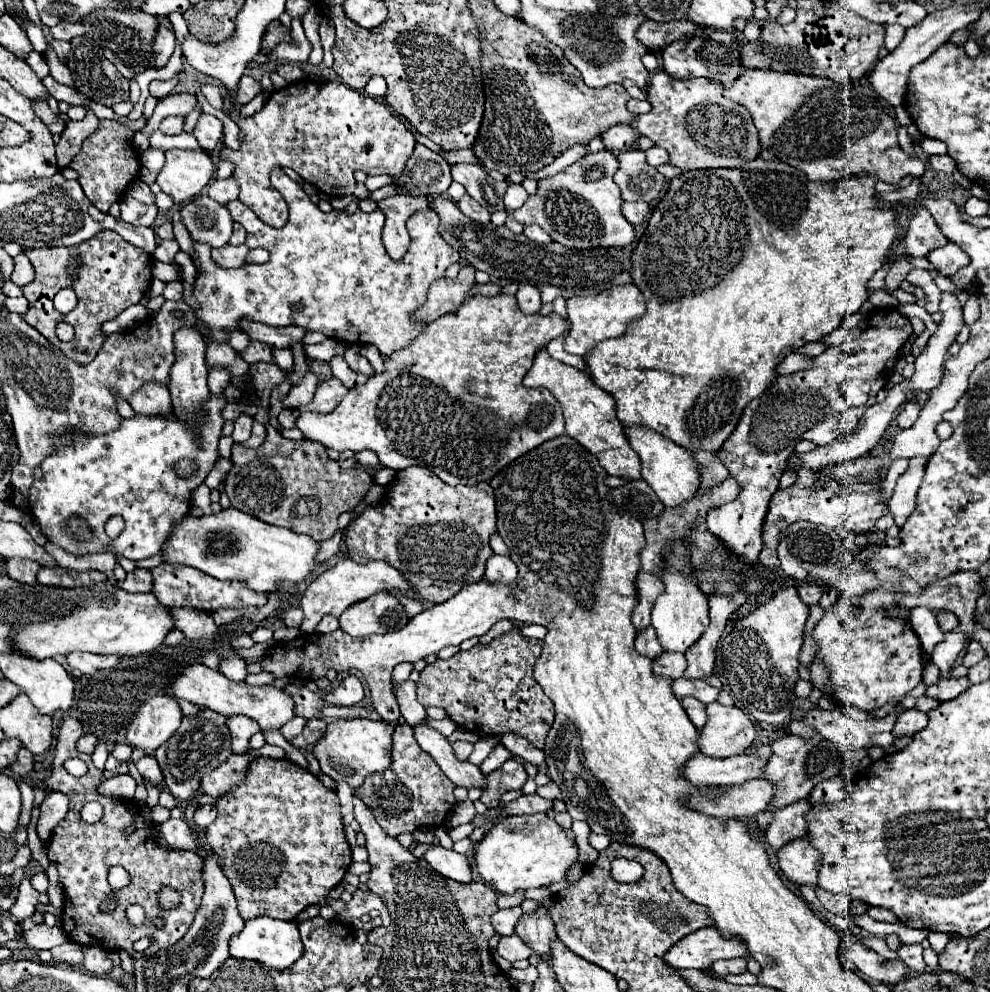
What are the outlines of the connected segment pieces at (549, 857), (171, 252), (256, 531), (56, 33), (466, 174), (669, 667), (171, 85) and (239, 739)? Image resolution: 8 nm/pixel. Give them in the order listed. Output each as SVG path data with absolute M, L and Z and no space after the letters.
M548 814L510 816L486 830L484 838L474 846L476 874L500 894L560 882L576 860L578 846L572 844L568 834Z
M162 240L160 244L158 244L158 248L156 248L156 252L154 252L154 260L162 260L162 262L172 262L174 260L174 256L176 256L176 252L178 252L180 248L178 248L178 244L172 244L172 242L168 242L168 240Z
M226 508L200 518L186 514L170 532L166 546L162 546L162 560L192 566L218 580L240 580L252 590L268 594L276 584L282 588L294 586L320 568L314 560L316 552L318 542L310 536L270 526L236 508Z
M60 22L55 27L50 28L50 34L56 40L70 40L74 36L82 36L84 28L80 26L80 23Z
M452 164L452 178L454 182L460 182L466 192L486 210L496 212L496 210L504 210L504 190L506 190L506 182L496 182L494 178L490 178L490 174L480 166L480 164Z
M662 652L660 658L652 660L652 670L654 674L666 676L666 678L682 678L684 670L686 670L686 658L684 654L674 654L674 652Z
M178 74L174 76L174 78L170 78L170 80L152 80L149 85L150 96L154 96L154 98L164 98L164 96L168 96L174 88L176 88L176 84L178 84Z
M234 716L234 718L226 718L226 726L230 730L230 738L232 738L232 750L234 754L244 754L250 742L250 736L260 732L260 726L246 716Z

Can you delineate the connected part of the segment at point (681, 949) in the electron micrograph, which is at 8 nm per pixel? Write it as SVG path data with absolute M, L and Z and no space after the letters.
M714 926L692 932L690 936L678 940L664 956L664 962L672 968L698 968L710 970L714 960L746 956L746 946L742 940L726 940L718 934Z

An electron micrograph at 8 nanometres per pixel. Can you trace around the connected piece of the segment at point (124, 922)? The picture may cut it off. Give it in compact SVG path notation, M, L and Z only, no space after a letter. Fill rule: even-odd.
M64 718L62 724L60 724L60 730L58 730L58 744L56 744L56 750L54 750L54 762L52 762L52 774L48 778L44 778L44 788L50 790L50 792L62 792L70 798L70 806L68 806L68 814L62 822L58 822L58 826L54 828L50 840L48 840L48 858L50 862L54 862L56 870L58 870L58 878L60 878L60 884L64 888L64 914L62 914L62 930L64 934L72 940L72 942L78 942L82 946L98 946L98 948L104 948L108 952L116 952L116 950L126 950L132 958L142 958L144 954L156 954L158 950L166 948L166 946L172 946L174 942L178 942L178 938L182 938L186 934L186 930L190 928L190 922L194 920L194 914L198 910L198 902L202 898L202 892L204 892L204 880L202 880L202 858L196 854L196 852L182 852L182 850L162 850L158 846L158 838L156 834L152 832L152 824L148 820L142 818L140 810L136 810L134 802L128 802L128 800L120 800L120 798L114 798L114 796L102 796L96 788L100 782L104 782L104 772L98 770L94 764L92 764L92 758L90 754L80 754L76 750L76 742L78 738L82 736L82 724L76 720L76 718ZM74 756L80 756L86 764L88 764L88 774L76 778L76 776L70 776L66 770L64 770L64 762L68 758L74 758ZM88 800L98 800L102 806L104 806L104 816L100 818L100 822L96 824L86 824L82 818L80 818L80 810L82 806L88 802ZM126 826L136 826L136 832L130 834L130 836L124 836L124 828ZM112 866L122 866L128 870L128 874L132 876L132 882L118 890L116 892L116 902L118 902L118 908L112 912L112 914L102 914L98 910L98 904L102 904L104 900L108 900L108 896L112 894L112 888L108 884L108 870ZM162 886L170 886L174 888L178 894L180 894L180 904L176 908L162 908L158 906L158 892ZM130 904L140 904L144 910L146 910L146 920L140 924L140 926L132 926L126 918L126 908ZM154 916L162 916L166 920L164 928L162 930L156 930L152 926L152 918ZM140 938L150 938L152 944L150 948L146 948L144 952L134 952L132 950L132 944Z

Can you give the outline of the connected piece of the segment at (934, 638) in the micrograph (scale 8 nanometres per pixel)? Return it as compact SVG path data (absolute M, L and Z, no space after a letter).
M912 608L910 610L910 624L912 624L912 628L918 634L920 644L922 644L922 658L924 658L922 662L928 664L930 654L934 652L934 646L938 642L942 642L944 632L938 628L934 612L928 608Z

